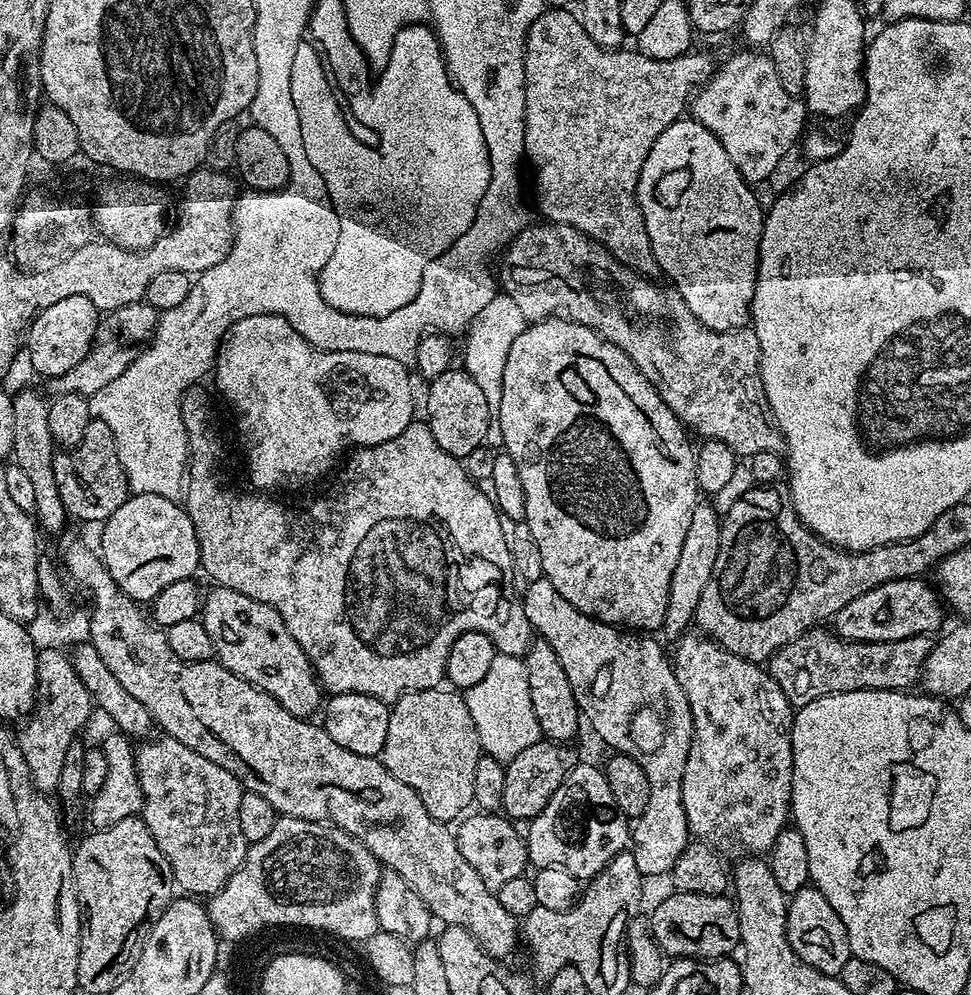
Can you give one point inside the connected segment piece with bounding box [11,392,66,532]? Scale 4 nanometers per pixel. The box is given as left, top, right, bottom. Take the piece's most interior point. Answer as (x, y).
(33, 450)

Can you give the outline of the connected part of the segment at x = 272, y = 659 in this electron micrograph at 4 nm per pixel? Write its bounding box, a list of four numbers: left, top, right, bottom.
[198,587,322,718]

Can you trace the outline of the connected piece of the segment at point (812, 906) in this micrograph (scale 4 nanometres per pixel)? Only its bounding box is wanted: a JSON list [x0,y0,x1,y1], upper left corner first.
[788,886,853,977]

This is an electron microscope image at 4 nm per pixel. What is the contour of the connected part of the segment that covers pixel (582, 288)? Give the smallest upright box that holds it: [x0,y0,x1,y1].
[499,223,785,458]

